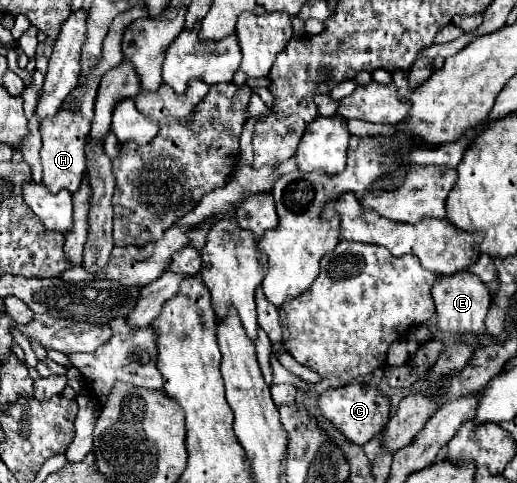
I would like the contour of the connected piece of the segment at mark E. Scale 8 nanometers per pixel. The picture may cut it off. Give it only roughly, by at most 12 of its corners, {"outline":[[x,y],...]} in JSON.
{"outline":[[469,271],[437,277],[439,329],[483,333],[491,293]]}

